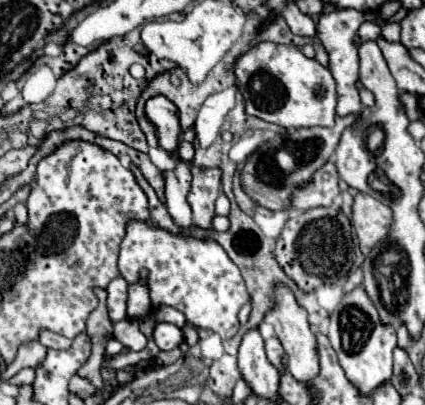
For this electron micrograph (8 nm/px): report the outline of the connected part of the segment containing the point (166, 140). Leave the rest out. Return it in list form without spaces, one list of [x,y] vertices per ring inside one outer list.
[[[157,94],[147,100],[145,118],[155,126],[159,146],[169,156],[173,156],[179,148],[179,138],[181,138],[181,124],[179,124],[177,106],[169,98],[165,98],[163,94]]]

